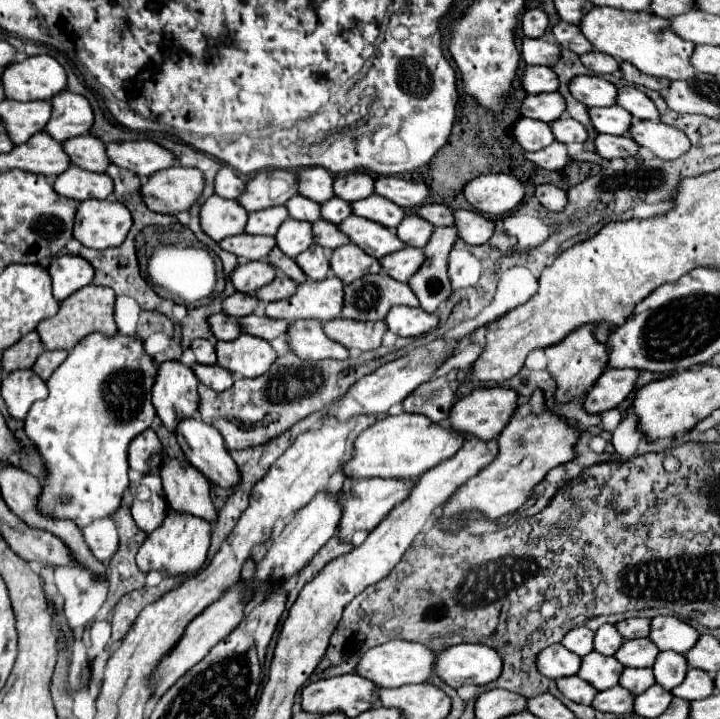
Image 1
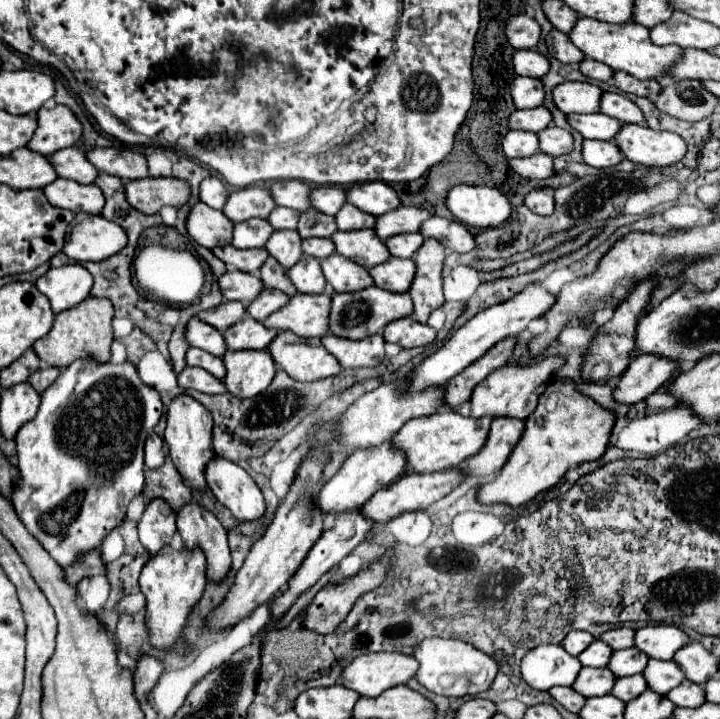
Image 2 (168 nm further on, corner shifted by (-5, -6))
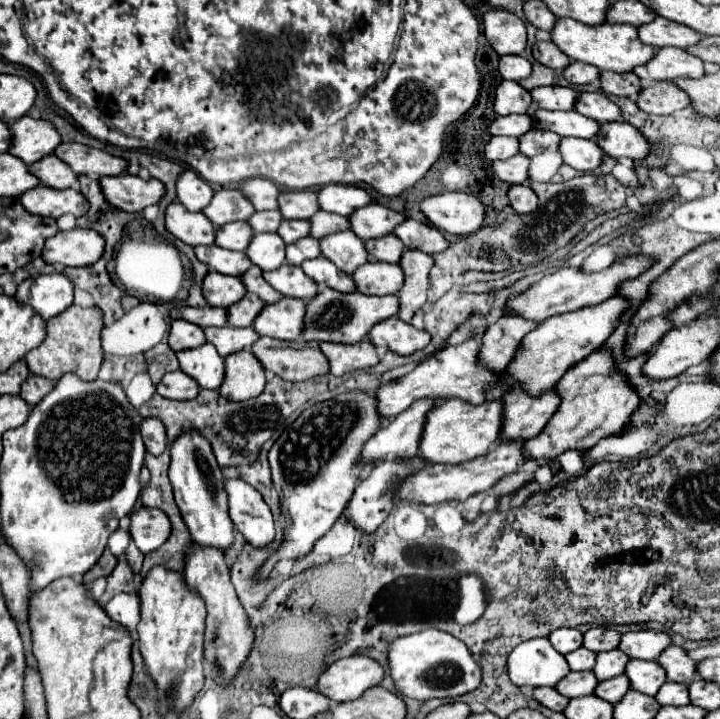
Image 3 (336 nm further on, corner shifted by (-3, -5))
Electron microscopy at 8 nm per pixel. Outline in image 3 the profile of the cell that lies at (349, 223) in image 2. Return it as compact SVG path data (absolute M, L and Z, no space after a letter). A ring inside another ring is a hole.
M316 211L308 221L310 221L310 237L314 239L322 239L334 231L342 231L350 227L348 217L326 213L326 211Z

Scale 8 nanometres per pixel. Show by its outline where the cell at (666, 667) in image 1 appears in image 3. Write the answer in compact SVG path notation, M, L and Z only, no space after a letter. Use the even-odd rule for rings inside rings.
M630 659L624 673L630 679L630 687L634 691L640 691L650 697L654 697L658 689L666 683L666 671L656 661Z

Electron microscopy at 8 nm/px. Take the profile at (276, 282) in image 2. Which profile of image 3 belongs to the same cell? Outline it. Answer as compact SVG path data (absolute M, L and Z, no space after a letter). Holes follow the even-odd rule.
M252 265L240 279L242 279L246 291L258 295L264 303L274 303L274 301L278 301L278 299L282 297L282 295L278 295L278 291L274 291L274 289L264 281L262 271L258 271L258 267L254 267L254 265Z

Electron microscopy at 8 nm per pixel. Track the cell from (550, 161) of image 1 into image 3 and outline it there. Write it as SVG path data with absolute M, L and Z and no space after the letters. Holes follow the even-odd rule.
M514 155L506 161L492 163L492 169L500 181L506 181L510 185L524 185L528 183L528 165L530 159L526 155Z

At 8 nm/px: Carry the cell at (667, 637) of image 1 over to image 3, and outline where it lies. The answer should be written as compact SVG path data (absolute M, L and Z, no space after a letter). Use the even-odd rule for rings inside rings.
M632 631L622 635L618 649L632 659L656 661L666 645L670 645L670 637L662 631Z

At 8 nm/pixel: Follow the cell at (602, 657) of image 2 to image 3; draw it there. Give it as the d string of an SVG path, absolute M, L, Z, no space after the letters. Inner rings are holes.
M580 647L578 651L572 651L564 657L570 665L570 671L590 671L594 667L594 661L596 661L596 653L588 651L586 647Z

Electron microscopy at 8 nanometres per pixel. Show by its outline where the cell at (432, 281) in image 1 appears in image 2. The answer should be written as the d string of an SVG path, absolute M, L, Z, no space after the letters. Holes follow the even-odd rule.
M426 240L416 252L416 276L410 286L410 296L414 302L414 318L426 322L432 310L444 304L442 294L442 268L444 268L444 244L438 240Z

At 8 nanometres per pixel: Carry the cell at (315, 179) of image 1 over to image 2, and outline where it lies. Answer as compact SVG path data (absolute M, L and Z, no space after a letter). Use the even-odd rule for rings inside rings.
M282 180L282 182L276 182L270 188L270 192L278 206L286 206L286 208L304 212L308 210L308 188L312 186L300 180Z

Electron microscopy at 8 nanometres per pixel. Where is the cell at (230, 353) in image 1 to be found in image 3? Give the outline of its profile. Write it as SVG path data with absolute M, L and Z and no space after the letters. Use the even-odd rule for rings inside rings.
M250 349L236 351L226 357L226 377L218 393L230 401L246 401L264 391L266 377L258 359Z

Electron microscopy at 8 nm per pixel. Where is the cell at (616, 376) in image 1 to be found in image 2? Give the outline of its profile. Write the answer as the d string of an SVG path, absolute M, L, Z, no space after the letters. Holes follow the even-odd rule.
M648 354L634 358L620 376L612 398L618 404L636 404L646 396L654 394L660 386L664 386L676 370L676 362L670 362L660 356Z

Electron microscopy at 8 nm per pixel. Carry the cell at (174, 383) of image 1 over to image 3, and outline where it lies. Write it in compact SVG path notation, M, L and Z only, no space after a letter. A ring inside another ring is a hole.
M188 431L172 445L170 483L174 487L174 499L182 513L182 519L190 531L194 543L202 547L216 547L220 551L230 549L234 543L234 523L228 515L228 497L224 491L224 477L214 459L210 443L196 431Z

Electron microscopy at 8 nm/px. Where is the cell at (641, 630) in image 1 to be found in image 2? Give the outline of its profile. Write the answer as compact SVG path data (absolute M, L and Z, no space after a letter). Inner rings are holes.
M614 628L614 630L604 632L600 636L600 640L610 644L614 650L622 650L622 648L634 646L634 634L636 634L636 630L632 630L632 628Z

